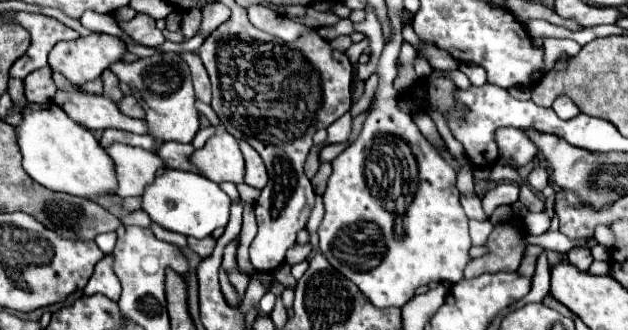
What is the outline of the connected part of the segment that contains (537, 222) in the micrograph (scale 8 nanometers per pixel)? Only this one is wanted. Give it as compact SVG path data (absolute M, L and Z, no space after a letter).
M548 211L528 213L523 218L523 224L527 231L544 231L550 226L551 218Z

